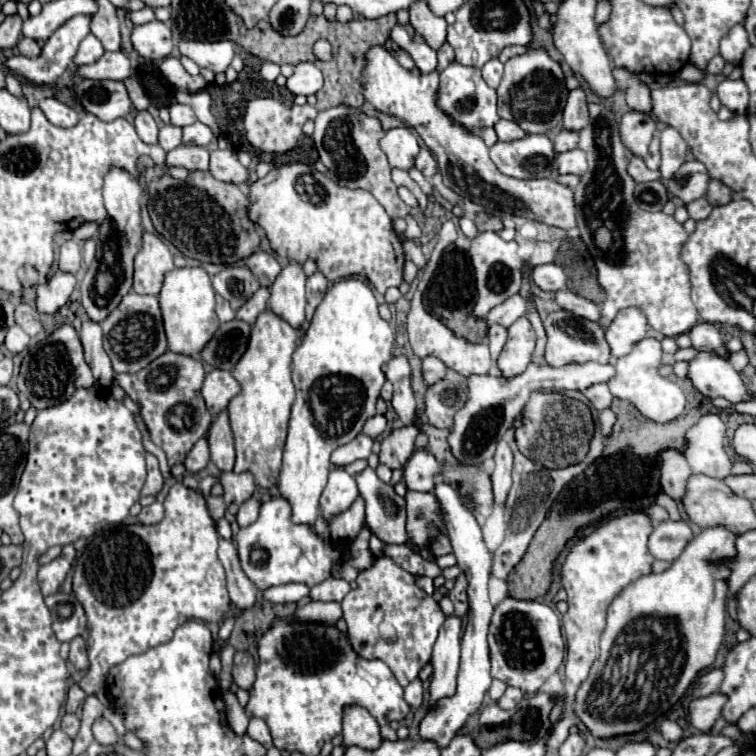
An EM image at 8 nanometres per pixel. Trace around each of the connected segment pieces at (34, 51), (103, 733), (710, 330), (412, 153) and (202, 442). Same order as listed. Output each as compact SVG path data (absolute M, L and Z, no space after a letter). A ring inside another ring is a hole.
M22 36L22 38L18 40L18 50L20 50L20 54L22 54L22 56L36 58L36 56L40 54L40 44L38 44L36 40L32 40L32 38Z
M106 718L96 720L96 724L92 726L92 730L94 730L94 738L96 738L100 744L114 744L114 742L118 742L116 732L114 732L112 724L110 724Z
M700 322L688 332L688 336L692 338L692 346L696 350L714 350L714 352L726 356L726 338L714 324Z
M406 126L386 130L380 140L380 148L386 154L390 166L400 168L400 170L410 170L420 150L416 136Z
M200 438L194 448L188 452L186 460L184 460L184 468L186 472L200 472L210 460L210 454L208 454L208 442L206 438Z

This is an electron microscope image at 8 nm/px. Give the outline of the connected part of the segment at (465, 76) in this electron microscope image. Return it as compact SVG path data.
M452 62L446 70L440 72L436 106L442 112L446 112L452 120L456 120L460 126L468 128L470 132L476 132L482 128L492 128L500 120L500 116L496 112L496 90L484 82L478 68L464 66L458 62Z

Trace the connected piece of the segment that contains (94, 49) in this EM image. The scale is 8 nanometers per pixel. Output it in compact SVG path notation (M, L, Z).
M88 34L82 42L80 42L80 48L78 48L78 54L74 56L74 64L80 66L80 64L92 64L96 62L100 56L104 54L104 48L102 48L102 42Z

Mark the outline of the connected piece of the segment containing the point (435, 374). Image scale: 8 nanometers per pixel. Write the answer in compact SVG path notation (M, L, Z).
M434 356L424 358L422 360L422 376L424 376L426 388L430 388L434 382L444 378L444 364L438 358L434 358Z

